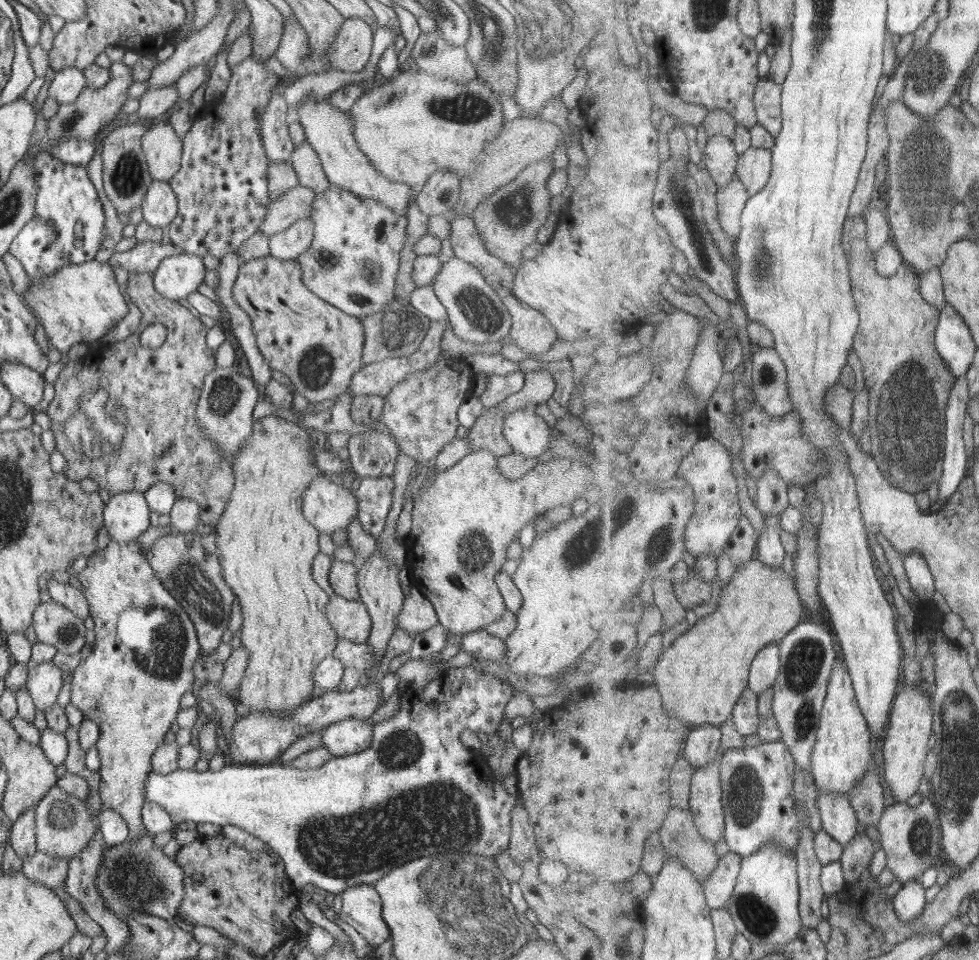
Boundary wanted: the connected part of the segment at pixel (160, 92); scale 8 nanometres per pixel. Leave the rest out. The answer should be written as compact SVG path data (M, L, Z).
M172 84L160 89L147 89L139 100L140 119L156 119L170 111L179 103L178 91Z

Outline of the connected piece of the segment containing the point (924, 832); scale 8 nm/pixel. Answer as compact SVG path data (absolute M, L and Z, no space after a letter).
M924 800L916 806L910 806L906 801L895 801L886 809L878 829L888 856L887 866L904 883L919 880L940 854L946 854L942 814L934 800Z

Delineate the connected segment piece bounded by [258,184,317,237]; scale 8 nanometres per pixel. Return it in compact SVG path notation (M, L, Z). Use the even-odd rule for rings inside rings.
M298 184L290 191L286 191L286 195L271 199L268 203L266 217L262 219L258 231L271 237L275 233L282 232L294 221L302 217L310 217L312 203L316 196L312 188Z

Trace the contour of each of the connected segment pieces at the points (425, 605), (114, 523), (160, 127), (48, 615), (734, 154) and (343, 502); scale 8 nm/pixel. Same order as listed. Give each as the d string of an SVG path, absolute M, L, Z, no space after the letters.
M415 588L406 594L398 613L398 625L414 635L439 623L433 605Z
M120 492L105 505L103 522L112 540L128 543L148 529L150 514L144 493Z
M167 121L148 128L141 144L153 180L168 182L180 170L183 142Z
M54 601L36 607L32 626L38 642L51 644L68 656L79 653L87 643L84 619Z
M724 134L709 136L703 158L720 187L739 178L741 155L735 139Z
M326 474L318 476L308 484L302 496L302 513L319 533L332 536L335 531L346 529L353 517L357 517L358 504L354 490L350 492L342 484L328 480Z

